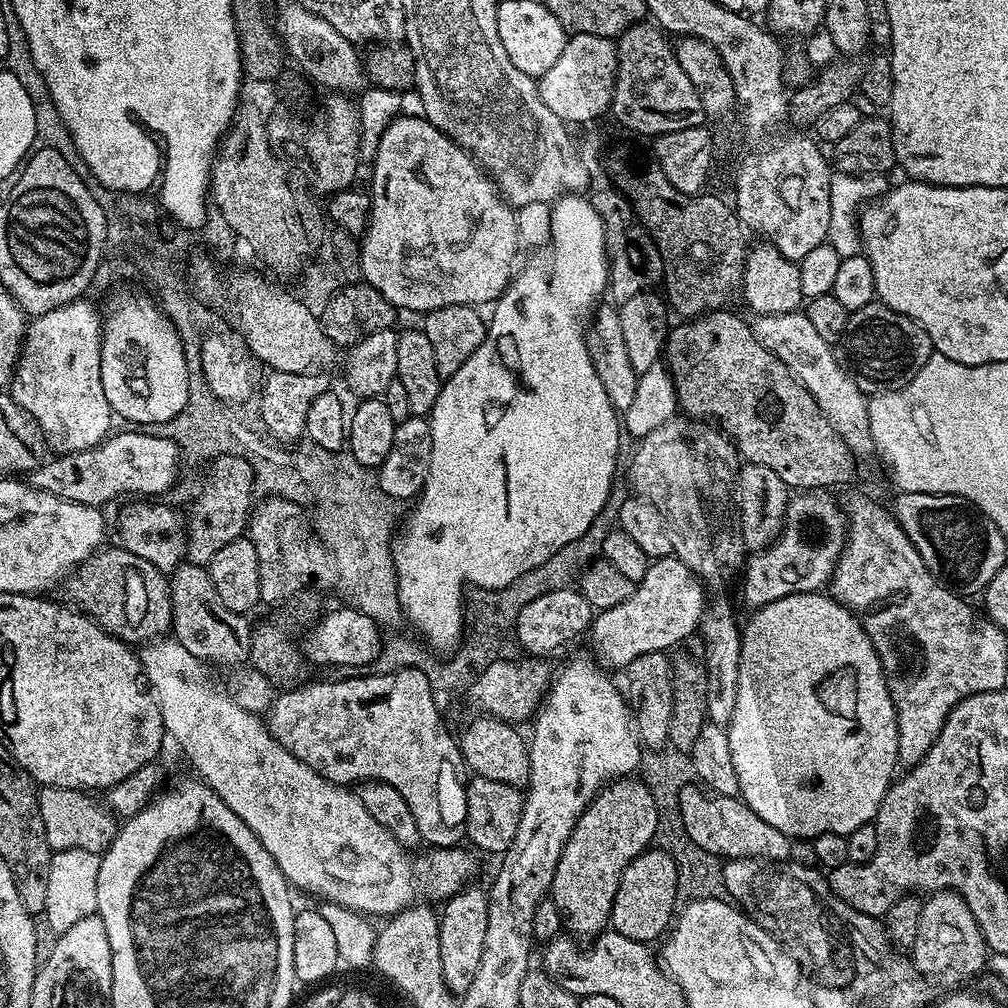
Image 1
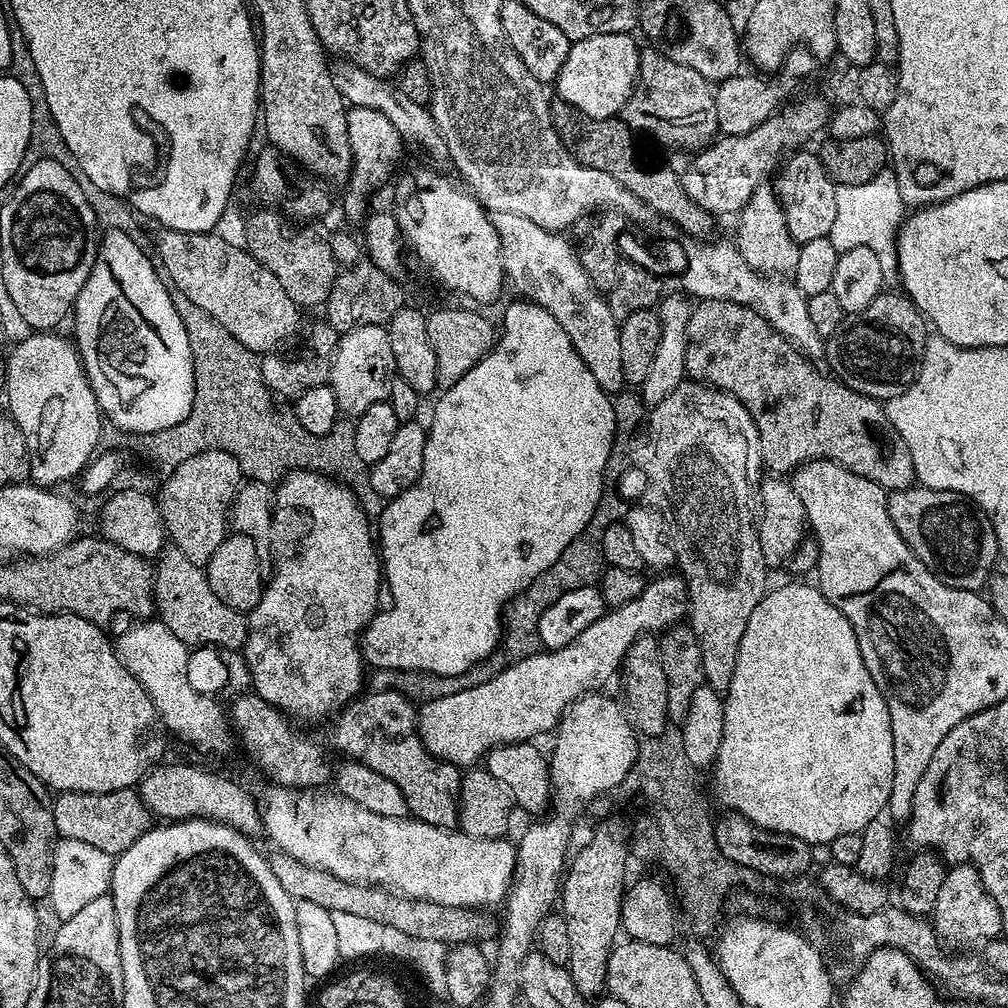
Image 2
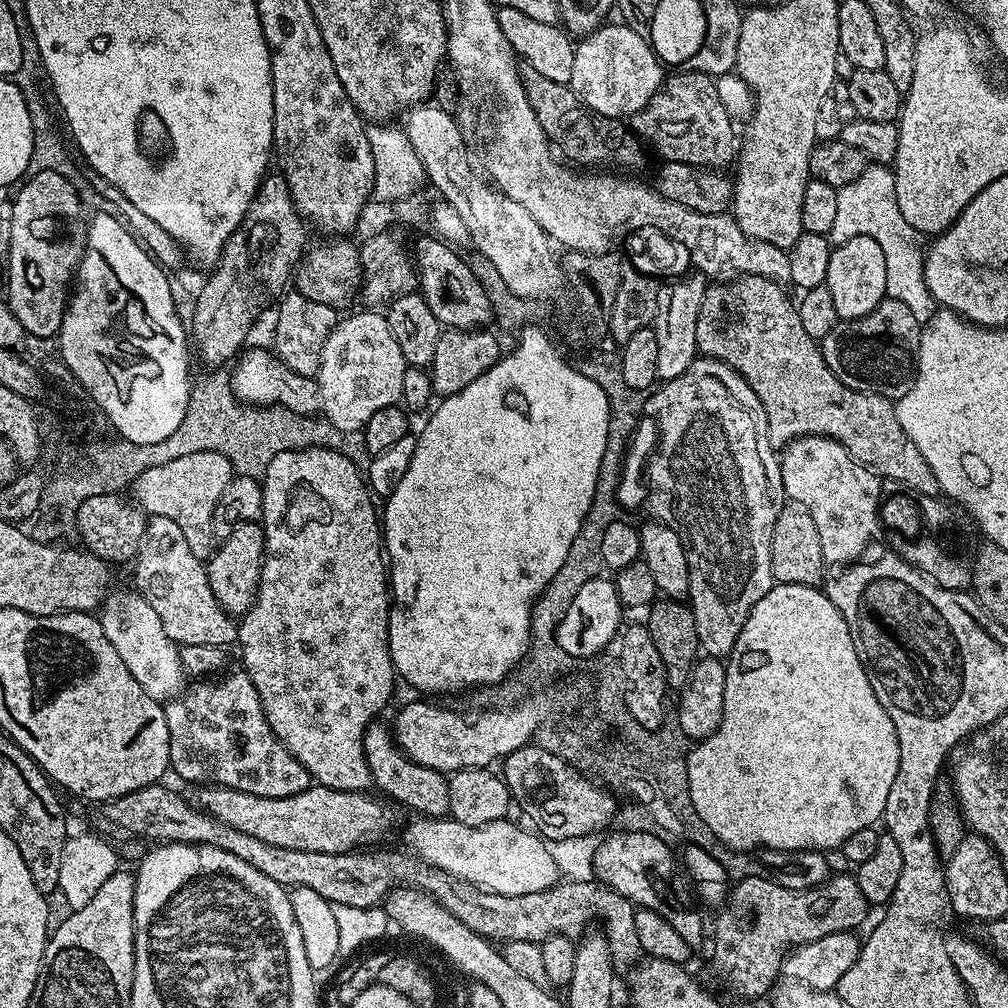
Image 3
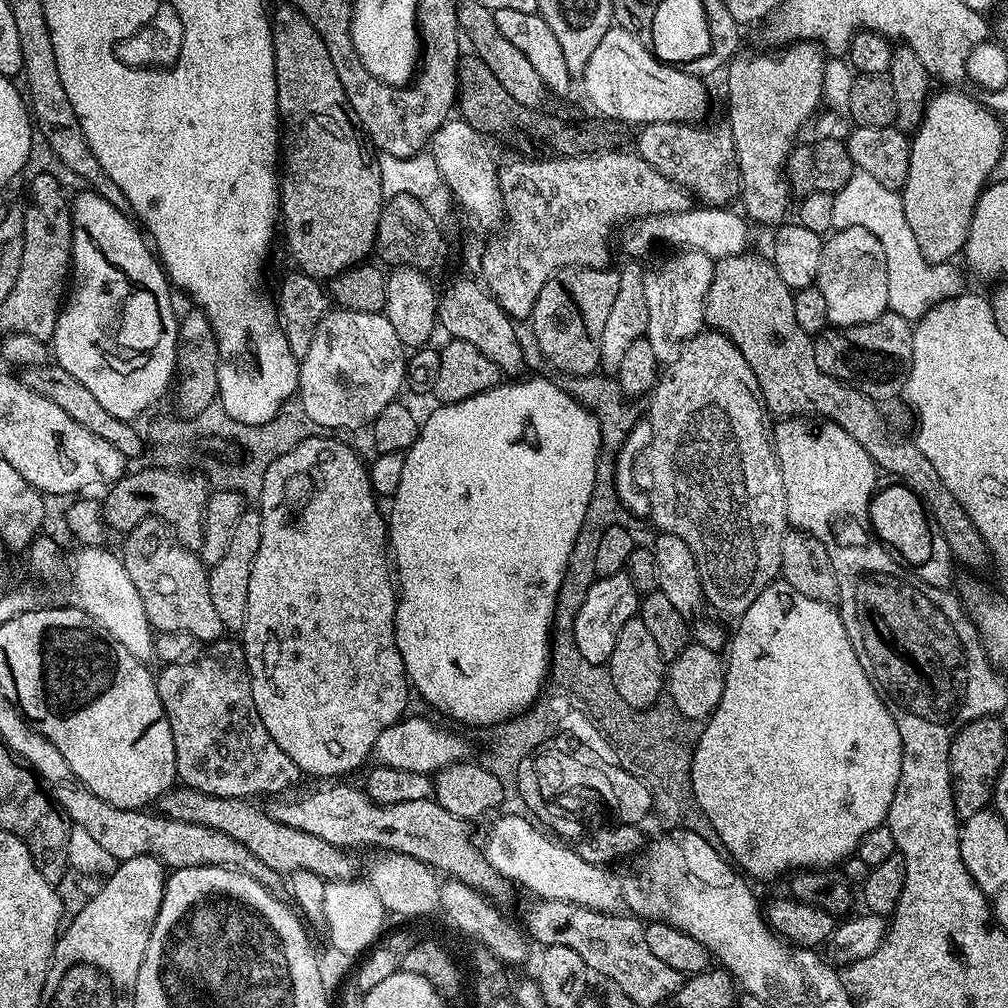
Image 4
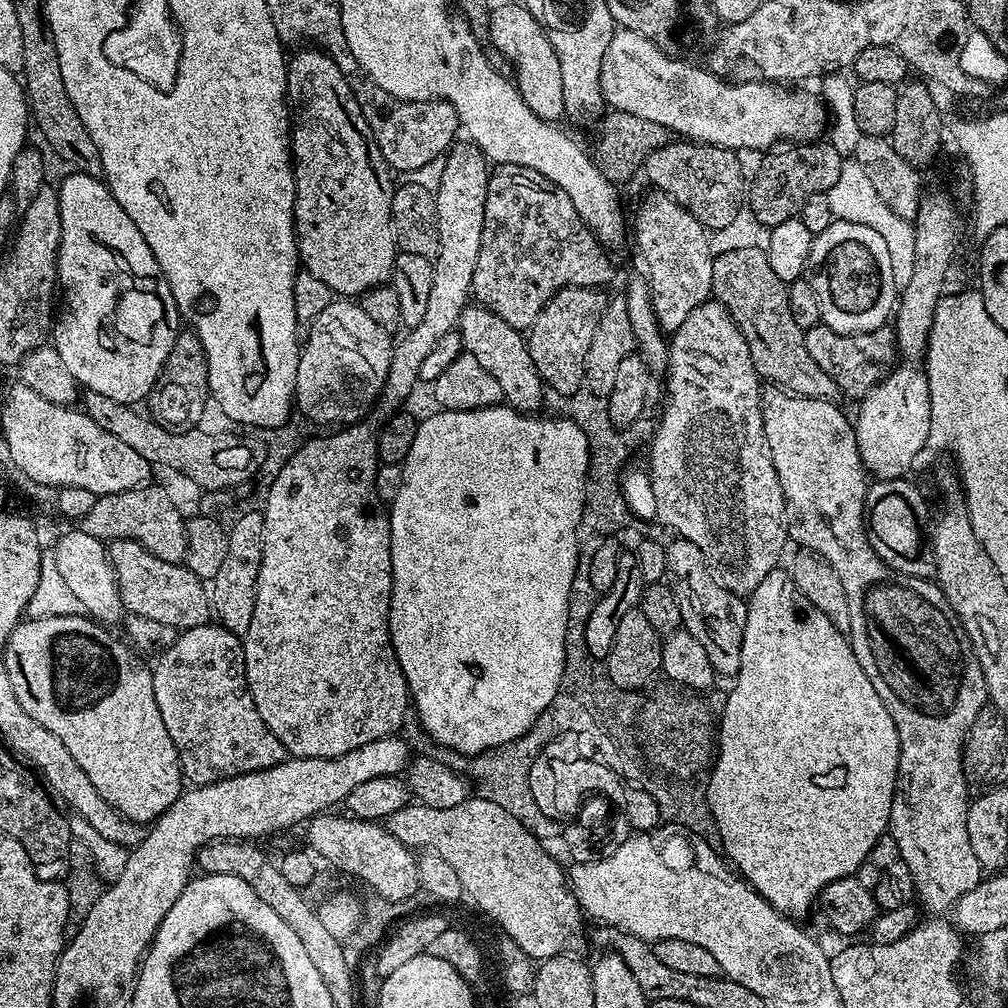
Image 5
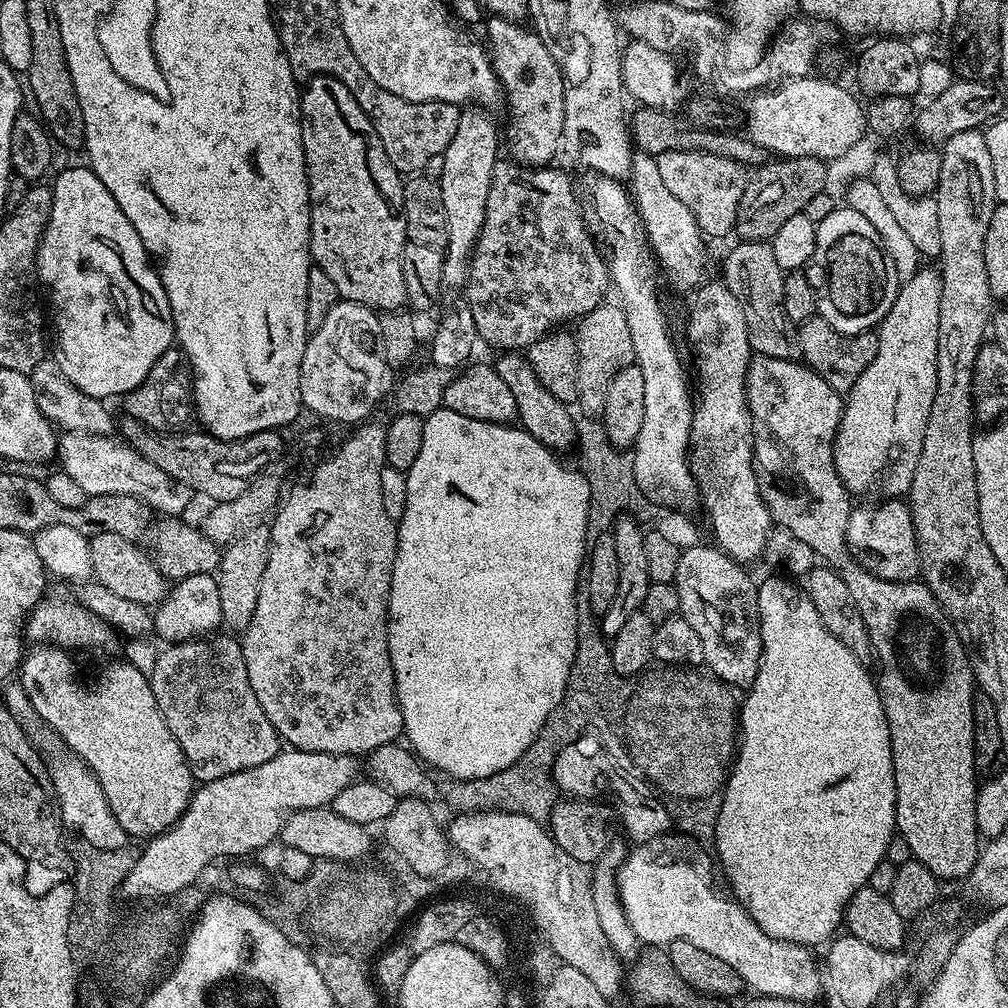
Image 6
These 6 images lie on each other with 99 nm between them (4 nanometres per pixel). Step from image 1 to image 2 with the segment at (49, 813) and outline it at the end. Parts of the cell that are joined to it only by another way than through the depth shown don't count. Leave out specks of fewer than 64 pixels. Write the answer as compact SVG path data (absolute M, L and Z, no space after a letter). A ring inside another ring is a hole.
M123 788L113 792L62 792L53 799L52 809L56 831L63 839L87 842L98 850L106 850L106 854L113 858L130 850L130 846L134 846L134 842L138 842L142 833L147 832L154 824L152 811L141 802L140 793L136 788Z

